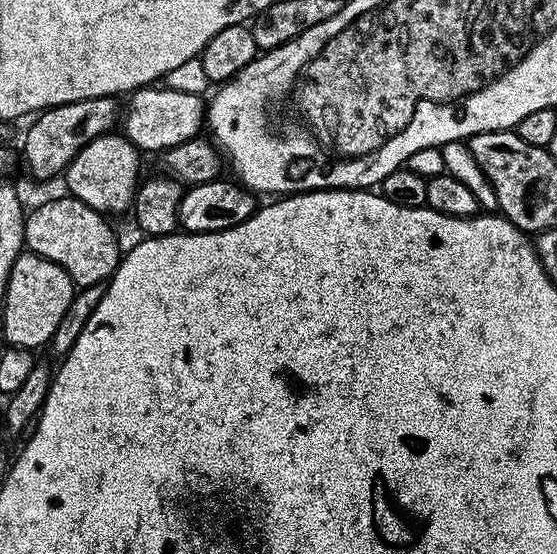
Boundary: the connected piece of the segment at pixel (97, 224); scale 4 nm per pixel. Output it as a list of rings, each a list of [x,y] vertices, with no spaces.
[[[71,195],[56,197],[45,205],[40,205],[36,210],[27,214],[24,223],[24,244],[39,257],[50,259],[58,263],[70,275],[73,286],[83,287],[85,285],[99,285],[107,282],[116,271],[116,266],[122,260],[122,248],[116,242],[116,233],[108,226],[109,218],[105,214],[86,207],[78,198]]]

